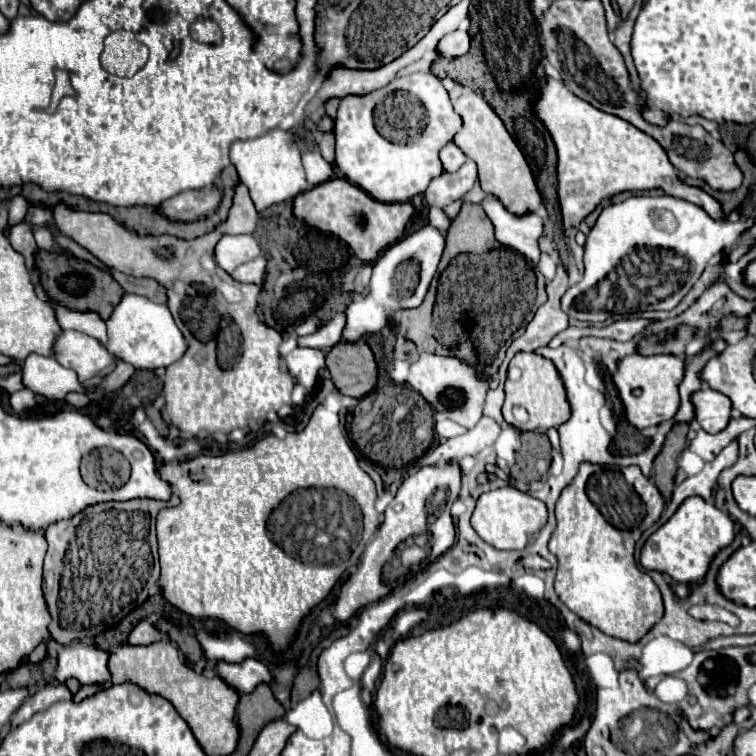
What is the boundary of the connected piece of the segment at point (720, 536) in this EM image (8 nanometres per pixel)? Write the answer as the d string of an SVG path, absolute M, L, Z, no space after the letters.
M700 496L686 498L680 508L672 514L668 522L664 522L642 546L640 564L646 570L666 572L672 580L684 584L698 584L706 574L706 568L716 556L716 552L728 546L734 540L734 522L728 514L718 510L714 504L706 502Z

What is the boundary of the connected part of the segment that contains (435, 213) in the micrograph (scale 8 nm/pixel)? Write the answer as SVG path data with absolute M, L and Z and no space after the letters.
M431 207L428 218L429 223L432 224L432 226L436 226L436 228L442 230L442 232L448 232L448 228L452 226L452 222L454 222L456 216L448 216L448 214L444 213L442 208Z

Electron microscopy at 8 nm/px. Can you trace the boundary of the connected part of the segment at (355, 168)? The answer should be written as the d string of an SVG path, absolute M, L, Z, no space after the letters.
M416 72L410 76L400 76L390 86L382 88L382 92L372 92L370 96L348 96L346 100L340 100L334 124L338 168L350 178L352 184L360 186L380 202L408 202L412 196L422 194L430 180L442 174L438 152L454 138L462 124L452 106L446 106L446 94L448 92L438 76L430 72Z

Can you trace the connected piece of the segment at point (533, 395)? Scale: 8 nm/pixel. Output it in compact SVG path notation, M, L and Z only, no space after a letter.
M520 352L510 360L504 392L506 392L506 400L502 406L504 420L520 430L544 432L548 428L560 426L562 422L566 422L570 418L570 406L566 400L566 392L564 392L560 374L554 368L554 364L540 354Z

